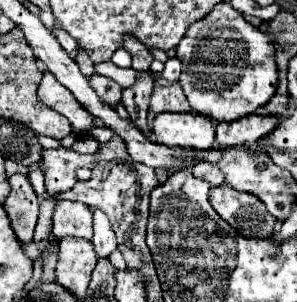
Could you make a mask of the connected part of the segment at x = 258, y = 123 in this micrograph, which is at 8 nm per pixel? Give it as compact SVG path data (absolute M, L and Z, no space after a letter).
M258 114L244 116L242 120L234 120L230 124L220 122L216 126L216 142L224 148L256 142L262 136L266 136L266 132L272 132L276 126L278 126L276 116L258 116Z

